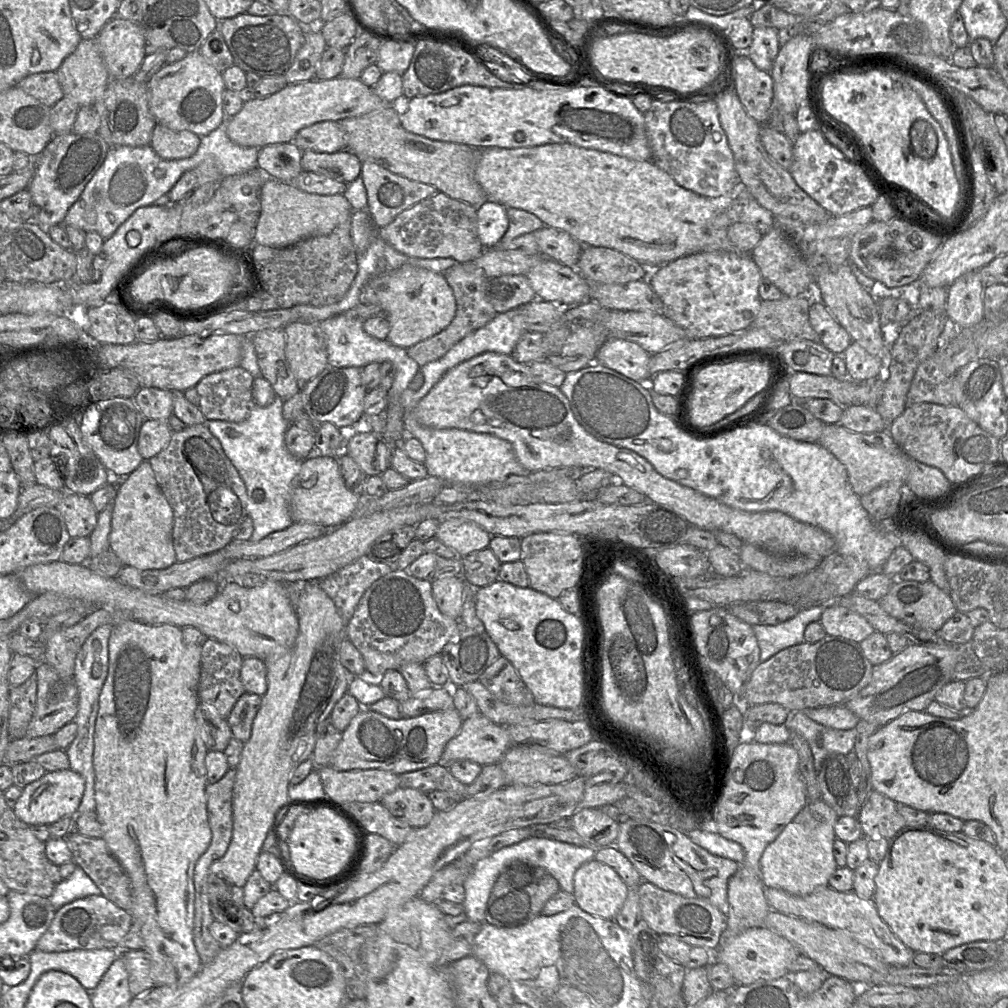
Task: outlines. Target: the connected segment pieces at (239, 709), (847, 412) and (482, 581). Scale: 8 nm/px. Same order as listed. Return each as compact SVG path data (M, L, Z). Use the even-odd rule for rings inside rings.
M244 693L239 697L226 719L233 738L243 743L248 741L261 701L261 696L253 693Z
M868 406L844 407L839 424L858 433L876 433L887 430L881 415Z
M488 547L461 558L461 564L463 580L479 588L488 586L498 579L501 565Z

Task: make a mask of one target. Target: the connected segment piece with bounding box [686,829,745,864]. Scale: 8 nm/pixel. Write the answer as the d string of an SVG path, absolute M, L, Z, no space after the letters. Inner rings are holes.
M695 829L686 834L693 843L715 856L733 860L738 864L741 864L744 860L745 854L742 846L722 837L717 832Z

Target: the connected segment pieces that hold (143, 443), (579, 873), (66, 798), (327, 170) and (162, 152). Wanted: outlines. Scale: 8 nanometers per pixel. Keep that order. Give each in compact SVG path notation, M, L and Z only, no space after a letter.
M144 420L138 437L138 451L144 460L156 456L170 442L172 430L167 420Z
M595 858L574 873L575 904L596 917L615 920L628 892L617 872Z
M71 769L46 772L22 789L13 812L27 825L51 825L64 817L75 817L85 791L85 780Z
M347 149L334 153L302 151L303 171L322 174L346 184L350 184L361 174L361 164L362 161Z
M157 123L153 129L150 146L163 159L189 158L199 148L201 137L189 130L172 130Z

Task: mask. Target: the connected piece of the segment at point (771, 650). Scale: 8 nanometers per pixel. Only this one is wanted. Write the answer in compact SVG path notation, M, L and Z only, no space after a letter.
M826 606L802 608L796 616L777 625L752 625L760 648L760 663L786 648L805 642L807 625L820 621Z

